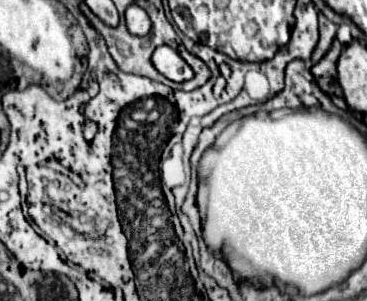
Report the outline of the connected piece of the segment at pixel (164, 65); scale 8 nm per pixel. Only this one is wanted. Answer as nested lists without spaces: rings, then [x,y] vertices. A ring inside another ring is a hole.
[[[158,46],[152,54],[154,68],[172,82],[186,82],[192,80],[192,68],[182,60],[182,56],[170,46]]]

